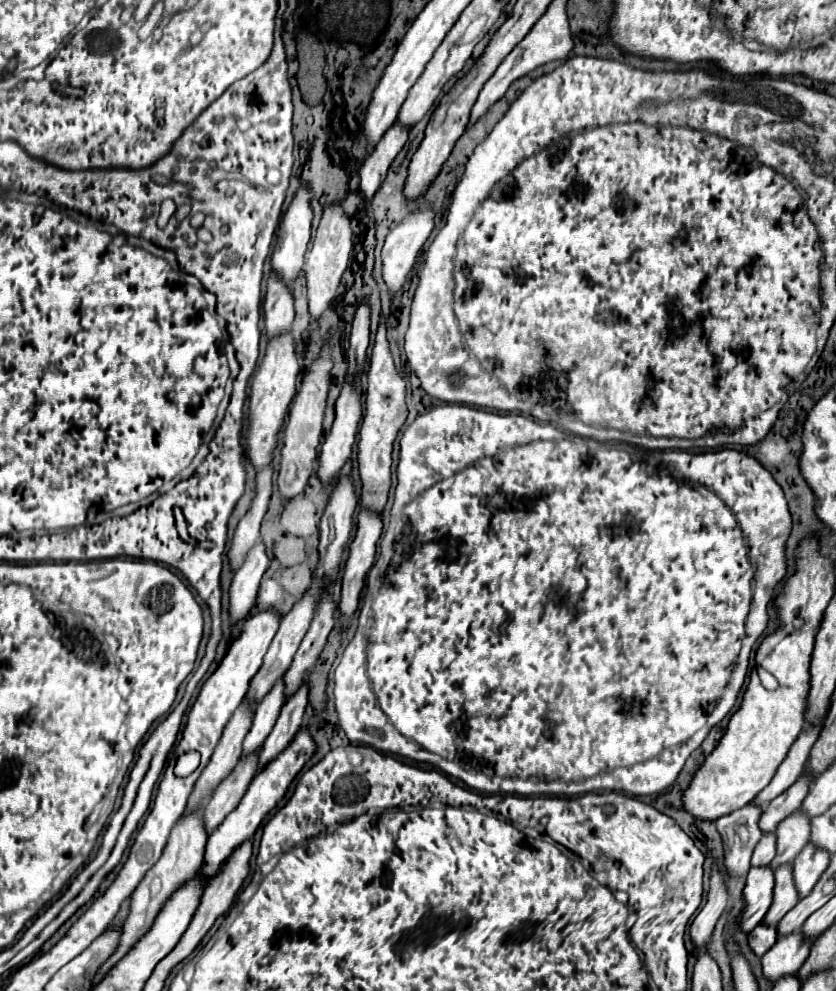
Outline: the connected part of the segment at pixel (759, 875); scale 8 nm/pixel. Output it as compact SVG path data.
M752 867L746 877L744 887L744 913L742 913L742 929L746 933L756 927L766 911L772 905L772 891L774 891L774 871L770 867Z

